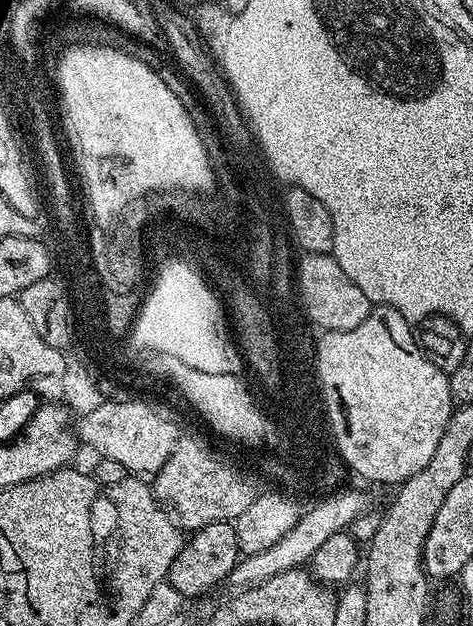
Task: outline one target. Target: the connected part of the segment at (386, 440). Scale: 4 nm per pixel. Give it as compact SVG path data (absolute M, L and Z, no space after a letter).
M376 306L358 324L358 328L350 328L346 332L329 330L319 335L315 343L316 362L315 362L315 381L318 383L319 397L322 399L323 412L328 420L331 441L334 443L334 450L343 461L343 465L349 471L352 470L360 478L365 478L368 482L393 482L399 484L405 482L410 476L422 472L426 468L426 463L430 461L430 456L434 456L434 448L438 448L438 440L442 440L442 432L446 432L446 424L450 420L454 409L448 375L437 368L430 359L422 353L416 343L416 336L413 327L408 319L403 318L393 306Z

